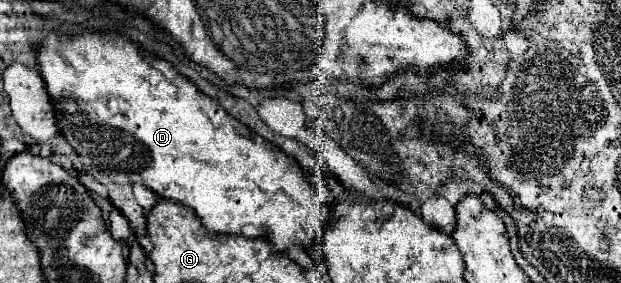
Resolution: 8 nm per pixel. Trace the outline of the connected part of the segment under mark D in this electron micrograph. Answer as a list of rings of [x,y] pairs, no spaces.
[[[49,34],[37,50],[37,62],[51,94],[59,128],[87,164],[125,174],[133,184],[143,184],[161,198],[193,208],[213,234],[267,238],[273,250],[281,254],[287,254],[291,246],[313,256],[319,252],[323,230],[335,204],[333,192],[325,186],[313,186],[303,178],[295,158],[229,116],[215,100],[201,94],[193,82],[173,70],[169,62],[143,56],[127,38],[99,34],[83,34],[79,38]]]

